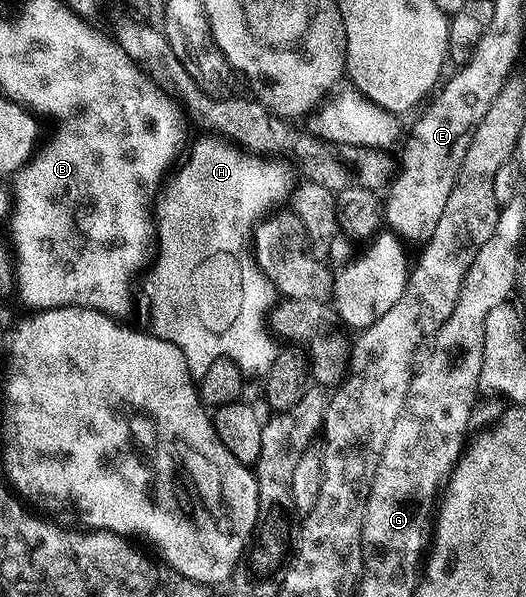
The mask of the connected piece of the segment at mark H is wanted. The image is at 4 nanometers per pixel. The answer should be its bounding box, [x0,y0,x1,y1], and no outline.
[142,133,297,381]

